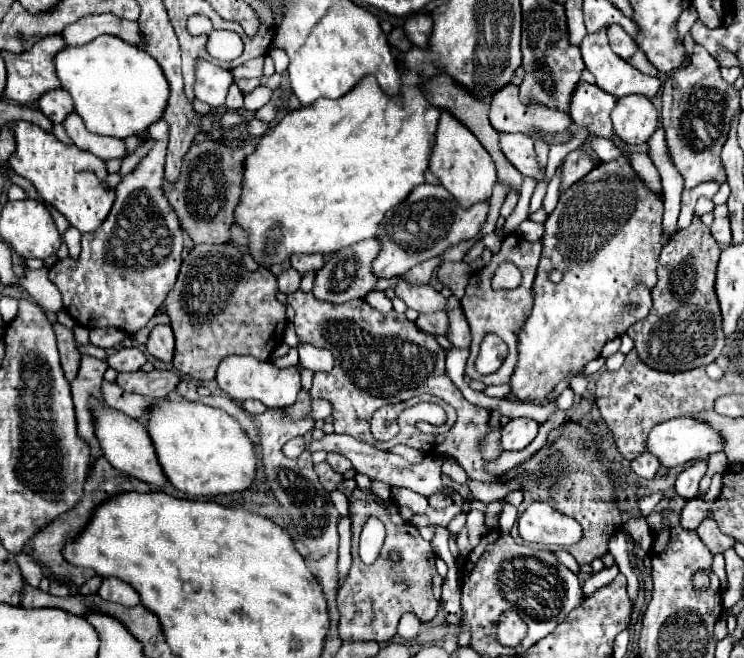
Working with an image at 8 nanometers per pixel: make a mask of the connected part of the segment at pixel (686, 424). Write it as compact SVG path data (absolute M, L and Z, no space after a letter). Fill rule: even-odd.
M677 417L655 425L647 437L647 447L649 447L649 453L655 455L663 467L671 469L671 467L687 465L691 461L707 459L707 455L723 449L723 441L709 425L695 421L691 417Z

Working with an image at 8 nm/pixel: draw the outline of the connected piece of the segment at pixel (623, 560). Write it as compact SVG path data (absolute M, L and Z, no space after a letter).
M615 533L609 539L609 553L615 557L615 563L619 565L619 569L629 569L631 567L631 559L629 559L629 541L625 533Z

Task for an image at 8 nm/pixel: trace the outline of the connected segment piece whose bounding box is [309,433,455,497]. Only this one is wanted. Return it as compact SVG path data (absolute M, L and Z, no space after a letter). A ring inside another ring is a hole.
M337 433L325 435L321 441L315 441L315 439L309 441L309 451L319 451L319 449L345 455L353 463L353 469L357 469L357 473L367 475L371 481L377 479L377 481L383 481L391 487L407 487L407 489L411 489L419 495L425 495L425 497L435 495L435 493L443 493L443 495L453 495L455 493L453 489L445 487L443 481L441 481L443 457L425 457L421 463L411 465L405 459L401 459L399 455L393 455L391 451L381 451L381 449L369 447L367 443L361 443L361 441L353 439L351 435L337 435Z

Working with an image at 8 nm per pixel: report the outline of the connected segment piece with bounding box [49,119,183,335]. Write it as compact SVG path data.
M163 119L151 123L147 137L155 139L155 145L151 147L147 157L135 167L135 171L123 177L121 183L115 187L115 203L107 219L103 221L103 225L97 231L85 233L81 237L81 255L77 259L73 257L59 259L49 269L49 281L61 291L63 309L85 329L113 325L133 335L163 305L165 295L171 291L181 267L183 233L179 227L179 219L161 189L163 165L165 165L165 143L169 137L167 123Z

